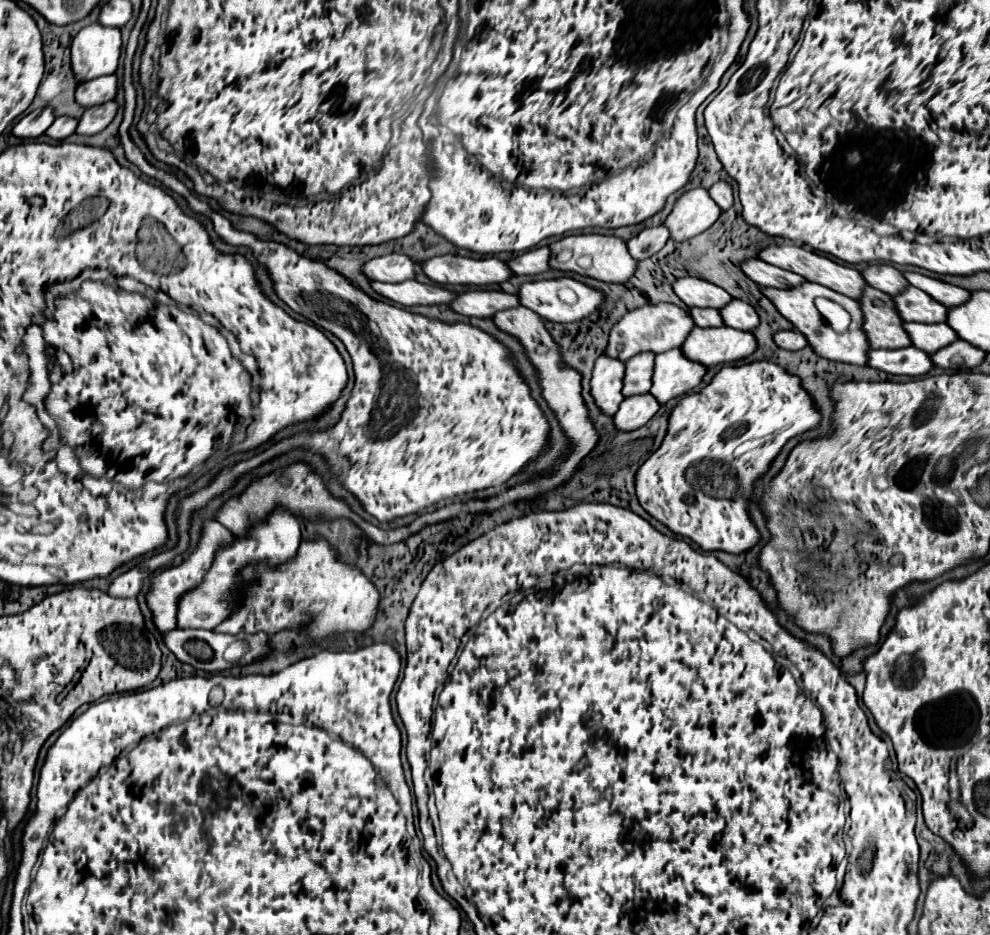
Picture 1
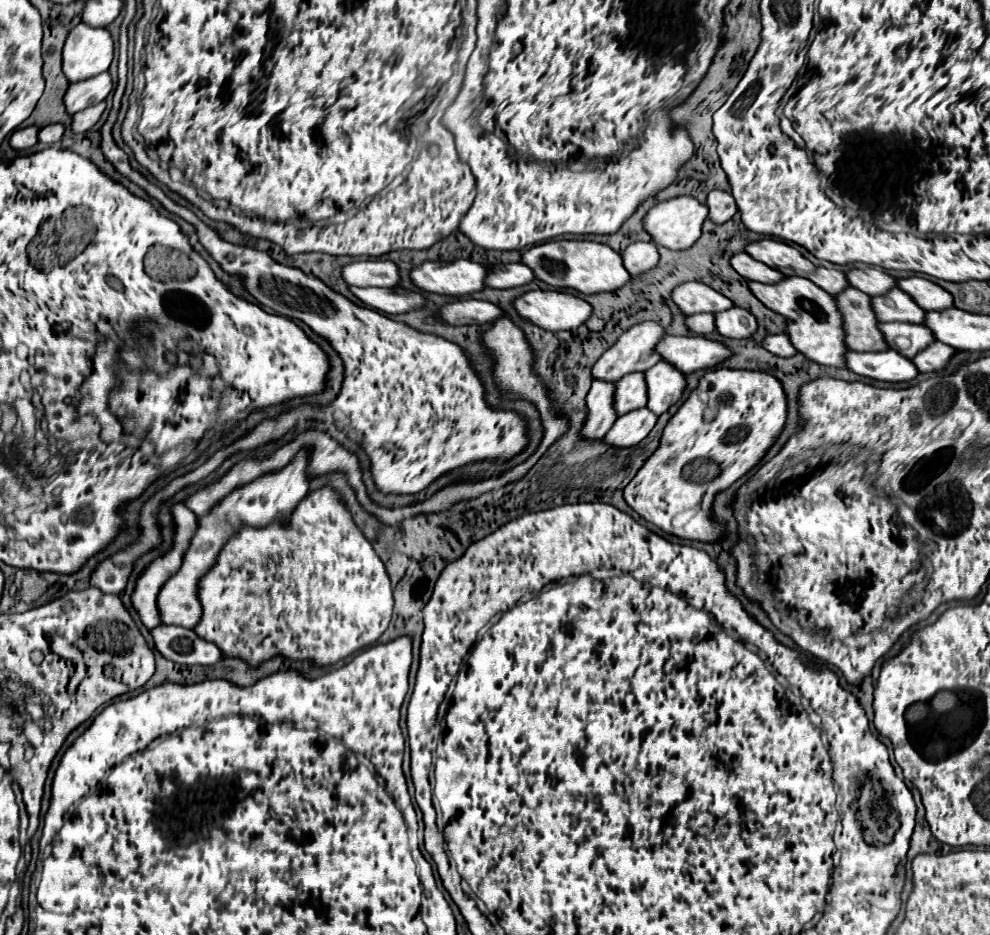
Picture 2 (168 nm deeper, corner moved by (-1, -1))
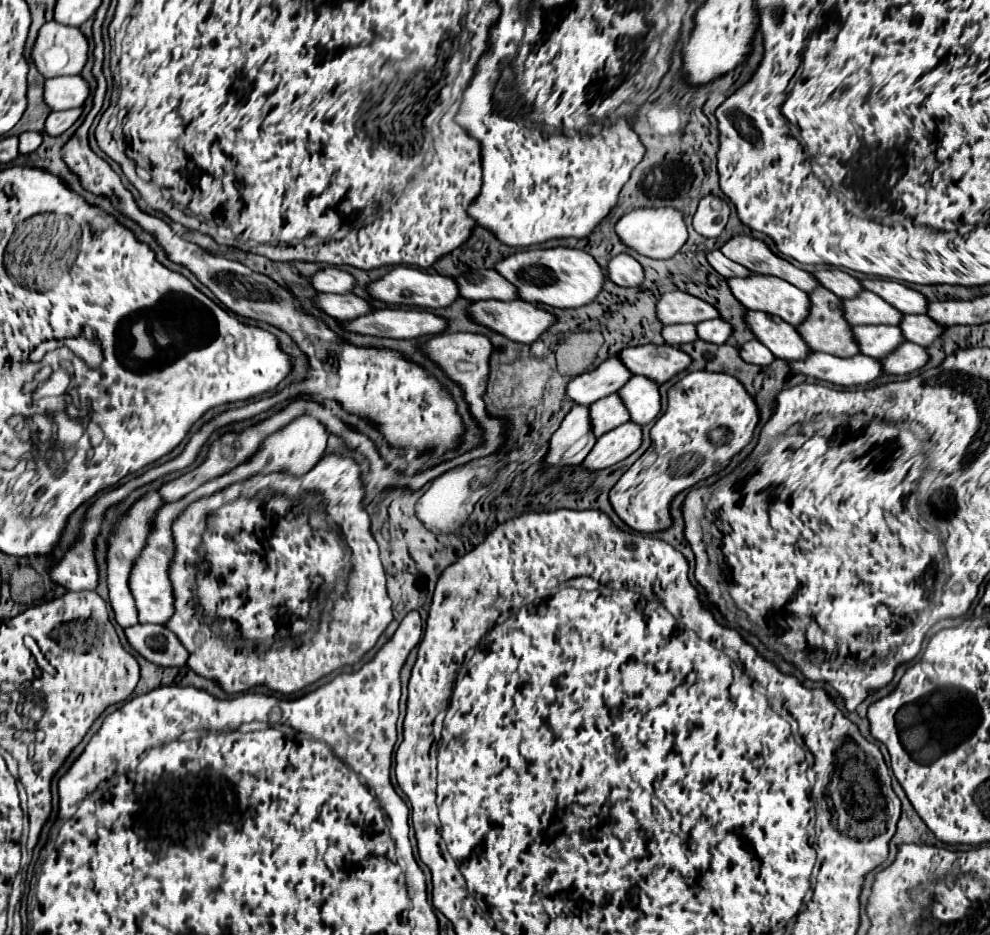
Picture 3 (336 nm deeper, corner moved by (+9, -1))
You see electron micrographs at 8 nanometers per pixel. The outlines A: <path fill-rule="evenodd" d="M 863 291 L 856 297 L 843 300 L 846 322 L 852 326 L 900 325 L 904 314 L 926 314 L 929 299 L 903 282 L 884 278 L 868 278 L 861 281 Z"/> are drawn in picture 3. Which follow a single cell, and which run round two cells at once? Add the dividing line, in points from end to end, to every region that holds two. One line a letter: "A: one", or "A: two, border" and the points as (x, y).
A: two, border (863, 290), (867, 289), (874, 292), (903, 314)

